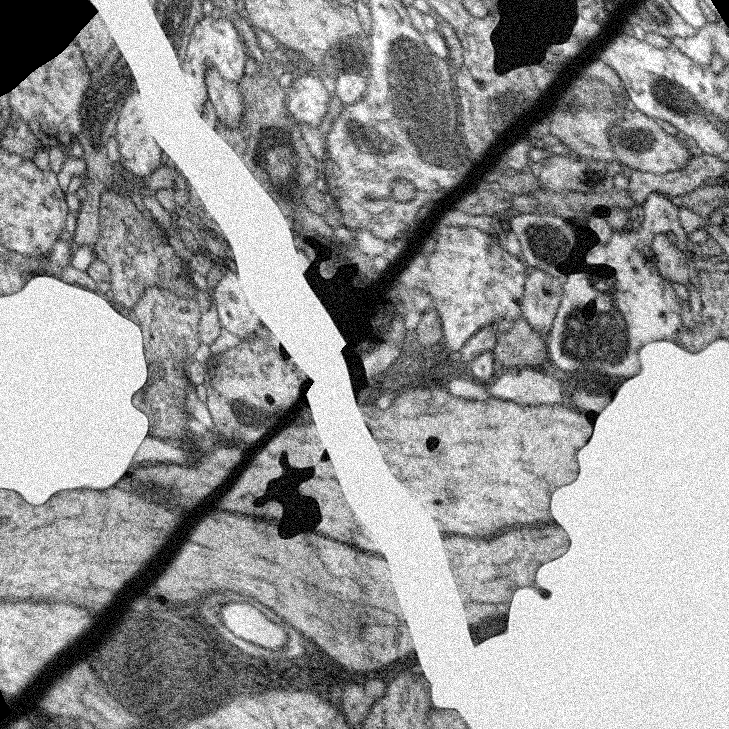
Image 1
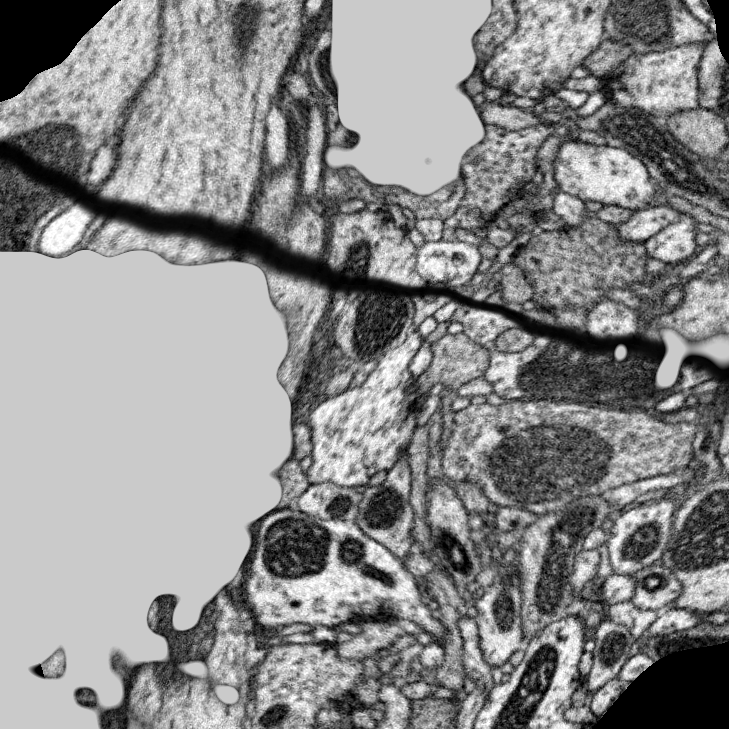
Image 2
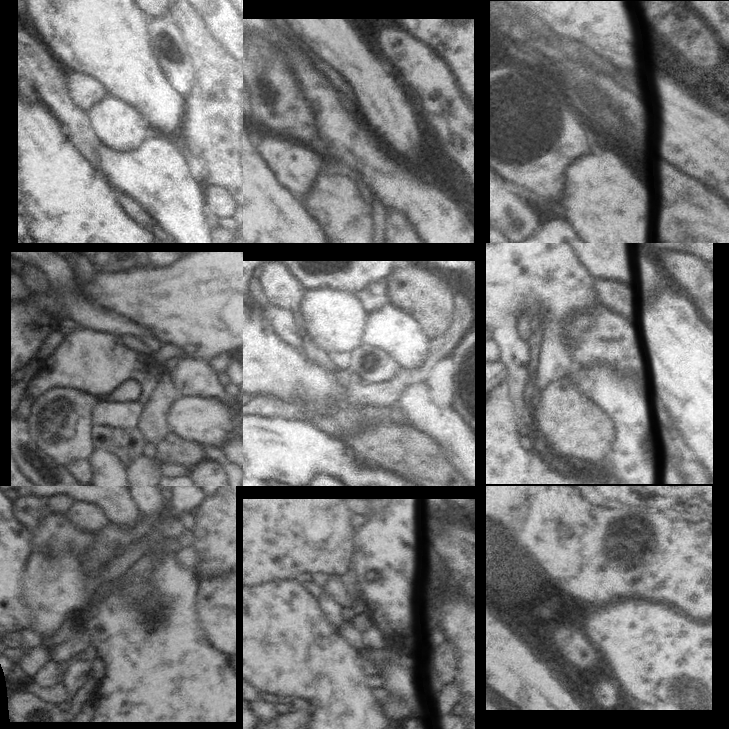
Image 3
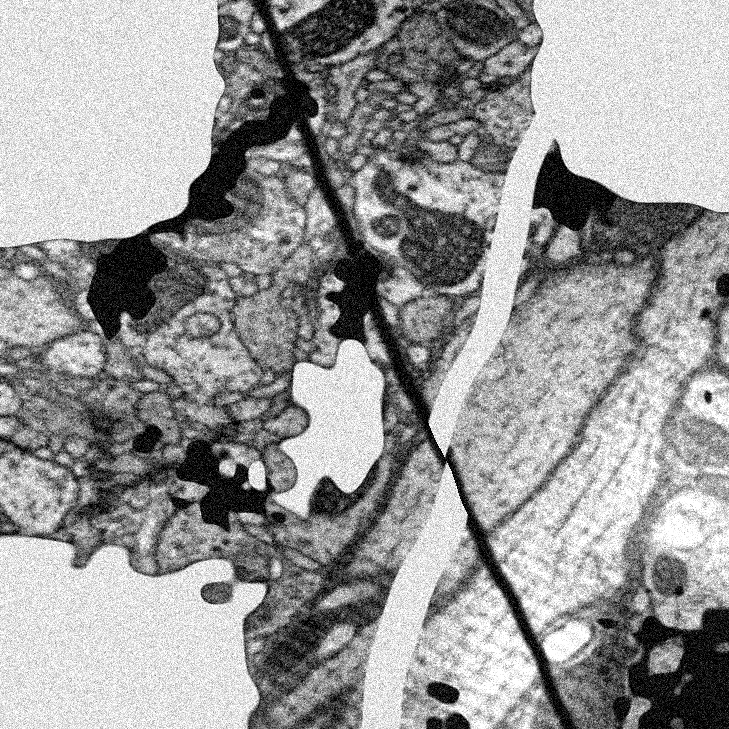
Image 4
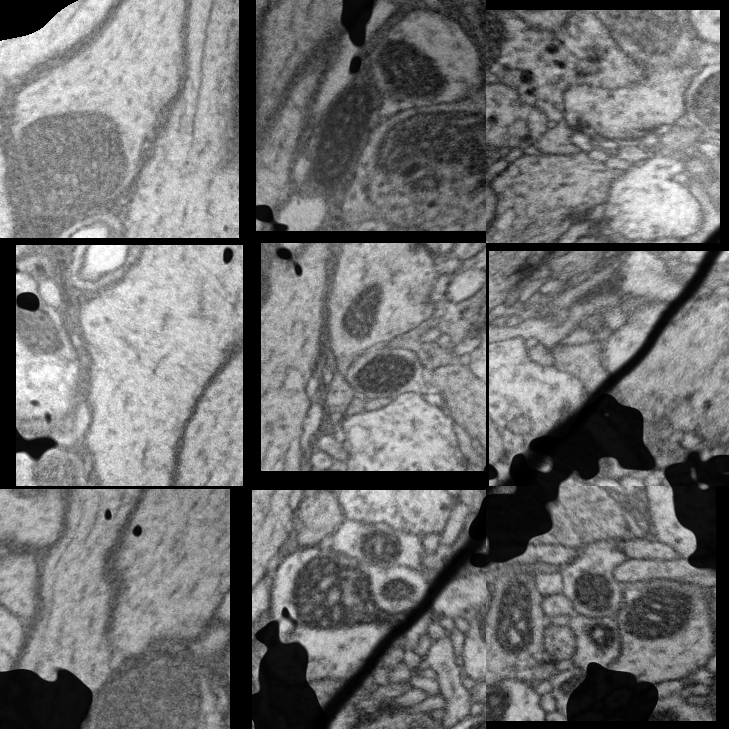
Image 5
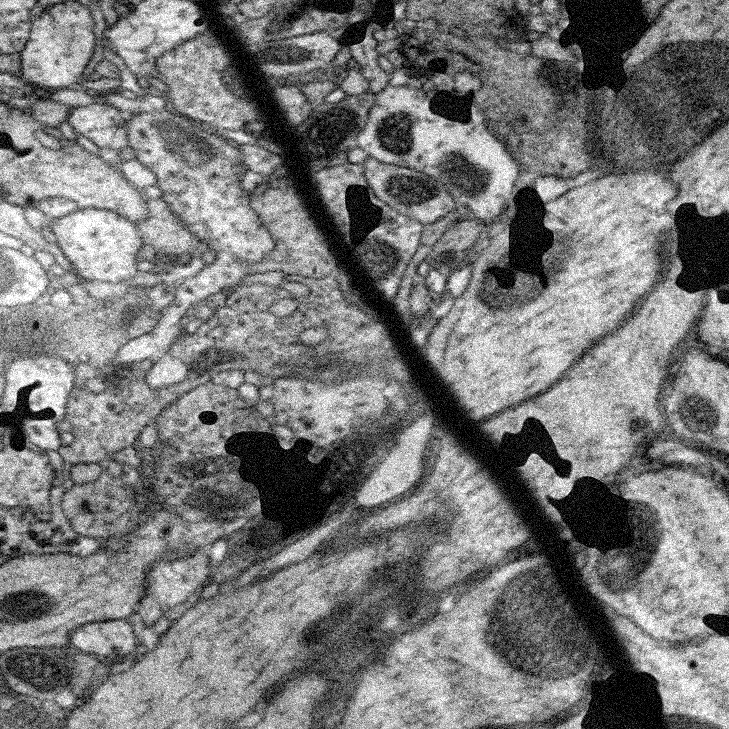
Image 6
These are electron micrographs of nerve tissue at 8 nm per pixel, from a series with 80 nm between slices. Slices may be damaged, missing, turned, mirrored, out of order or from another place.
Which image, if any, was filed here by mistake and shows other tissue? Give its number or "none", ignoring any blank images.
3

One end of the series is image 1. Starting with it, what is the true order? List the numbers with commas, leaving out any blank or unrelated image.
1, 2, 4, 5, 6

